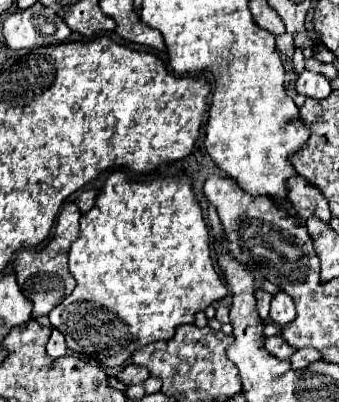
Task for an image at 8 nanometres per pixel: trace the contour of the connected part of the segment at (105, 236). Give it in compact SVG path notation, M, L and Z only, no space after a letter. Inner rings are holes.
M120 170L108 172L94 206L80 218L80 236L70 248L68 264L76 288L48 314L50 324L64 334L70 350L110 368L126 364L132 352L150 342L170 340L178 326L192 324L196 312L228 294L214 268L204 214L186 174L136 182Z

